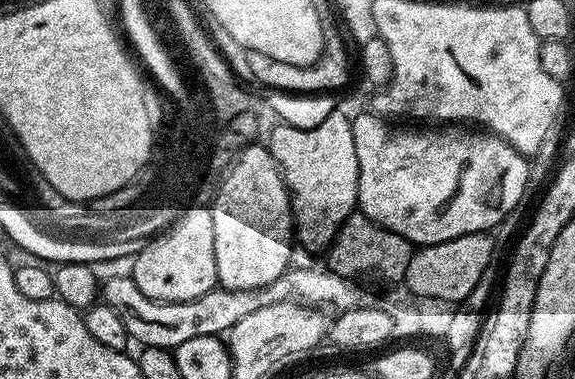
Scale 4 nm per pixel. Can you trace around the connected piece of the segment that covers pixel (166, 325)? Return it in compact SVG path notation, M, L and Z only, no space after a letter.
M329 267L322 268L287 268L276 282L268 282L268 286L256 290L228 290L215 286L208 294L200 294L192 302L160 302L148 298L148 294L140 294L136 282L129 276L114 276L103 283L100 288L101 303L112 306L116 314L120 314L124 326L128 326L131 341L151 348L175 349L180 342L188 342L192 338L205 336L222 336L229 333L240 318L261 310L264 306L272 306L276 302L292 302L293 304L307 304L310 308L331 310L335 313L371 307L372 300L351 277L341 276L330 271Z

